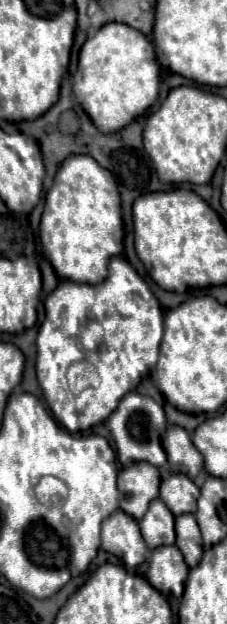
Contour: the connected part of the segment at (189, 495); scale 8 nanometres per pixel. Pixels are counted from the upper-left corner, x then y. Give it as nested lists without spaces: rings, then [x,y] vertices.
[[[170,475],[160,483],[160,499],[174,515],[196,513],[200,489],[186,475]]]

